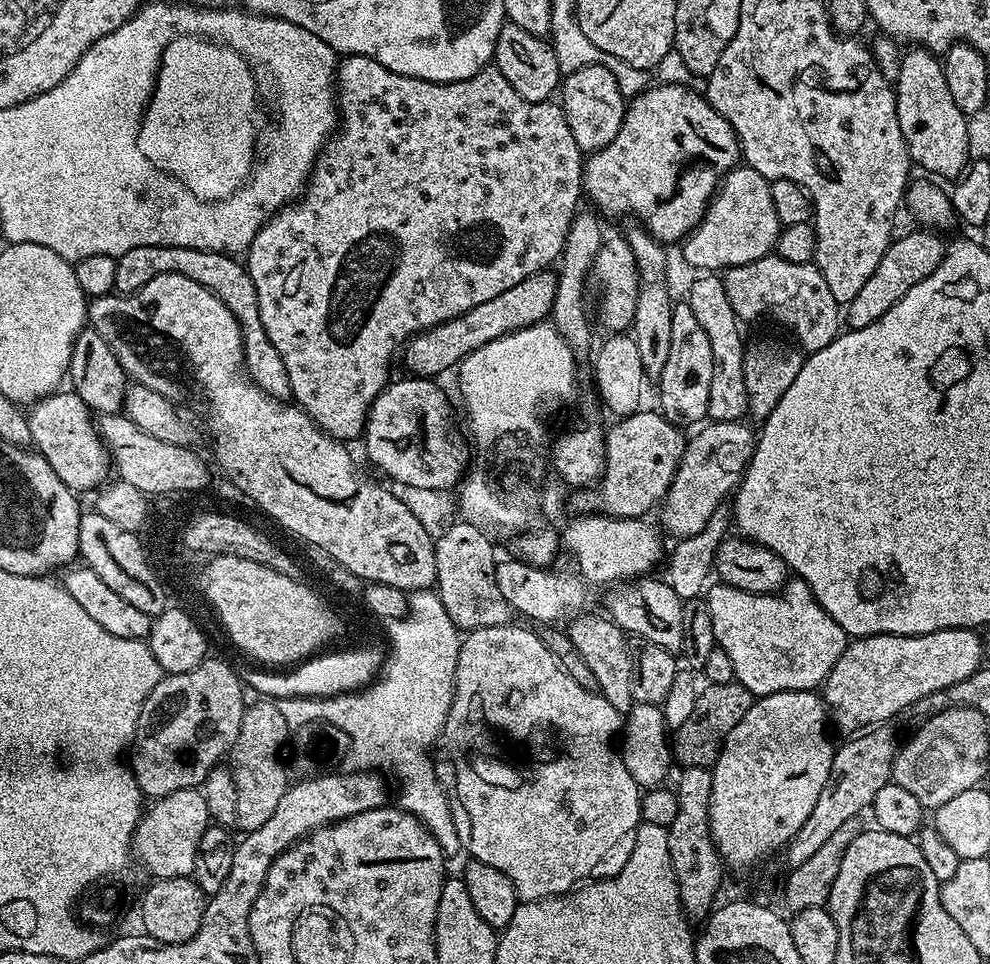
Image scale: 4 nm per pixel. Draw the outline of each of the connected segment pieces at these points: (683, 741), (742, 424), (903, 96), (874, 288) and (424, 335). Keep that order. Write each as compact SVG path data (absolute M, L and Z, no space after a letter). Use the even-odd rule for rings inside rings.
M739 682L730 684L708 684L701 691L698 702L694 702L694 710L690 718L682 722L682 726L674 732L674 760L680 768L711 769L716 763L724 739L742 722L746 710L750 710L754 697L746 686Z
M713 420L700 430L693 440L691 437L685 443L674 482L670 482L668 495L659 509L659 527L672 538L693 536L702 531L706 522L710 522L710 514L735 493L756 448L757 433L744 420Z
M912 46L901 55L900 68L894 75L894 91L896 93L896 118L900 133L904 139L904 145L908 148L908 158L913 165L925 168L933 177L952 176L956 178L969 167L968 161L968 124L969 117L957 107L950 98L950 92L946 90L946 78L944 77L944 65L928 49Z
M919 231L912 232L909 236L897 235L888 245L878 266L874 266L874 274L866 278L862 290L858 290L858 294L846 306L846 324L849 329L870 326L870 322L878 322L878 318L882 318L882 314L886 314L886 310L894 306L898 298L902 298L902 294L910 290L910 286L914 286L922 277L930 275L940 265L946 251L945 245L940 245L932 237L935 235L931 231Z
M552 270L530 274L518 282L518 286L502 290L498 298L490 298L490 302L482 302L460 316L411 336L402 349L402 360L404 356L405 366L412 371L409 373L416 378L440 378L447 368L455 369L465 356L486 346L486 342L494 342L508 332L547 321L554 302L557 277Z

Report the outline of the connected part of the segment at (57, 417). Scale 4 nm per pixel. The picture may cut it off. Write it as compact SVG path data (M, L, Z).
M75 390L57 391L51 396L43 396L31 405L28 412L30 434L35 451L54 466L54 474L66 482L73 492L83 493L83 488L99 489L109 483L108 475L113 475L112 453L104 443L97 421L91 408L82 402Z

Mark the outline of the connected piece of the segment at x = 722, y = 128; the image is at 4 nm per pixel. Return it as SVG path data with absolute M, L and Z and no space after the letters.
M661 84L647 87L640 95L631 97L630 103L624 109L624 117L622 124L618 126L618 134L614 134L614 138L606 146L602 146L597 152L591 153L583 161L584 178L582 181L582 192L585 197L592 199L591 207L595 209L601 217L620 216L623 212L629 212L633 216L633 221L639 222L647 232L659 240L665 246L671 246L672 243L683 241L684 237L689 236L699 225L700 220L704 216L705 210L713 196L718 191L718 185L723 180L727 172L731 172L733 168L741 163L740 143L736 137L735 130L730 126L730 122L726 122L726 118L722 118L722 114L718 114L718 110L714 110L714 106L709 102L707 95L691 92L693 89L686 84Z

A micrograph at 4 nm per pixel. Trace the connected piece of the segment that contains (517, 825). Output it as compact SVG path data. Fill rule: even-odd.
M516 622L506 625L490 626L489 628L474 629L469 631L467 635L460 641L460 653L458 654L458 662L456 663L456 687L452 690L452 708L448 711L448 721L444 724L443 735L448 736L448 740L457 748L460 753L453 758L452 764L456 767L456 796L460 799L460 804L464 807L464 816L468 819L468 836L466 832L466 852L472 855L473 861L489 864L498 870L502 870L502 874L506 874L516 885L516 894L521 901L526 900L544 900L548 896L562 896L566 892L572 891L581 882L587 881L593 875L592 871L611 854L616 848L616 843L623 838L624 835L635 833L640 819L640 798L642 789L634 782L634 778L630 778L630 770L626 770L623 755L618 751L618 737L622 732L622 713L614 710L614 706L610 706L610 702L606 702L606 698L599 692L591 692L590 690L582 690L582 686L578 686L578 682L574 682L574 678L570 678L570 674L565 672L563 663L558 659L555 652L540 641L539 635L535 631L531 632L528 628L519 628Z

